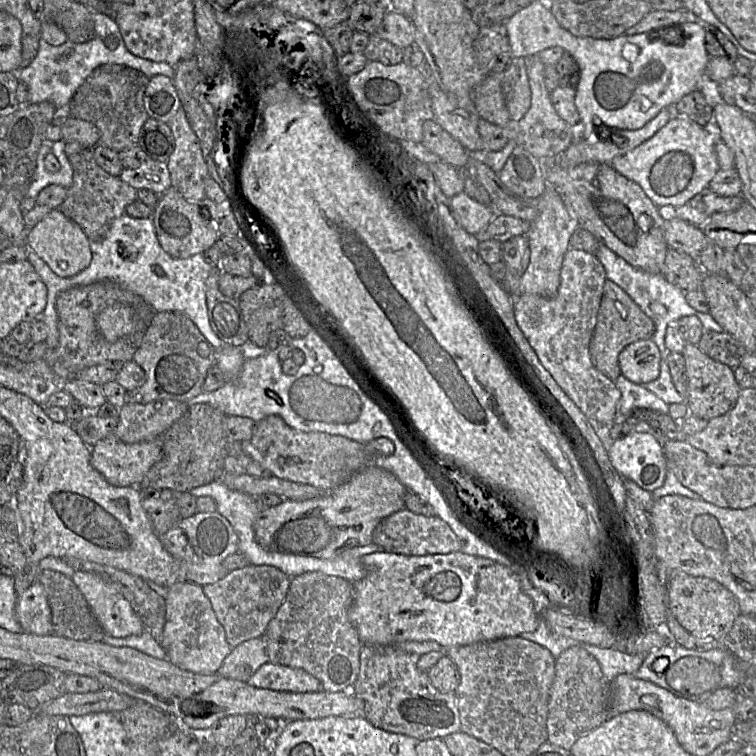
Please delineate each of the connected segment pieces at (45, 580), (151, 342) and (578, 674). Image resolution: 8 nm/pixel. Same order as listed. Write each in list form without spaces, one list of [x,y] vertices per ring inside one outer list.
[[[39,570],[36,581],[43,585],[47,594],[51,609],[53,634],[79,641],[103,641],[106,636],[105,631],[70,577],[54,570]]]
[[[176,311],[157,312],[132,359],[143,369],[146,380],[142,386],[126,392],[126,402],[189,401],[203,392],[208,370],[215,364],[216,351],[188,316]]]
[[[581,646],[563,651],[555,659],[555,678],[548,702],[547,732],[553,745],[570,750],[574,743],[610,717],[612,681],[604,675],[598,660]]]

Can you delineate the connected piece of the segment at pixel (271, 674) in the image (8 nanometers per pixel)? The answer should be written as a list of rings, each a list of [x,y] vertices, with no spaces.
[[[267,662],[247,681],[249,685],[281,692],[307,693],[322,690],[320,681],[303,669]]]

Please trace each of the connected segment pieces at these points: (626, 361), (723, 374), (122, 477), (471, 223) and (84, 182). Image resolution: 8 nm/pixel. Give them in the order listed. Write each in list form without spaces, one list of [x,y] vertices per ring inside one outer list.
[[[652,339],[638,340],[618,355],[621,374],[633,383],[645,385],[660,374],[661,353]]]
[[[686,343],[682,355],[687,377],[686,405],[690,414],[709,421],[727,413],[734,406],[741,390],[734,369],[710,358],[694,344]]]
[[[113,433],[89,448],[91,448],[90,463],[92,467],[96,469],[109,484],[118,487],[139,487],[146,473],[162,455],[160,439],[138,443],[124,443]]]
[[[464,191],[450,198],[450,204],[456,220],[472,235],[481,232],[497,213],[492,206],[477,202]]]
[[[93,160],[74,165],[73,171],[73,183],[59,209],[82,228],[89,241],[101,241],[112,221],[125,214],[126,206],[138,199],[137,189],[110,175]]]

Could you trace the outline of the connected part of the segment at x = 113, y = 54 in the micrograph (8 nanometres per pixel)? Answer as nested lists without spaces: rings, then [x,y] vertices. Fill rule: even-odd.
[[[98,12],[93,14],[93,21],[95,23],[95,37],[85,43],[74,43],[70,40],[67,40],[64,44],[60,46],[52,46],[48,44],[42,37],[40,38],[39,48],[33,61],[25,68],[20,68],[17,71],[17,77],[19,81],[27,84],[29,88],[26,104],[36,104],[47,101],[53,103],[58,109],[58,112],[66,111],[72,97],[74,96],[78,88],[84,83],[86,78],[95,68],[104,64],[124,65],[142,72],[149,78],[155,75],[165,75],[166,77],[169,77],[171,79],[174,78],[175,66],[171,66],[165,62],[155,62],[152,60],[140,58],[132,54],[125,45],[118,25],[110,17]],[[62,71],[65,71],[68,74],[67,83],[63,83],[60,80],[60,73]]]

